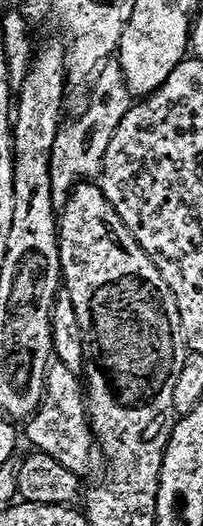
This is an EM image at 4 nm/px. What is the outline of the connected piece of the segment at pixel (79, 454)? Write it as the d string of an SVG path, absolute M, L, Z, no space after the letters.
M59 360L49 365L43 400L32 417L27 419L25 426L26 436L37 451L58 460L63 467L74 471L76 475L83 475L92 444L94 448L94 433L87 417L83 383Z

